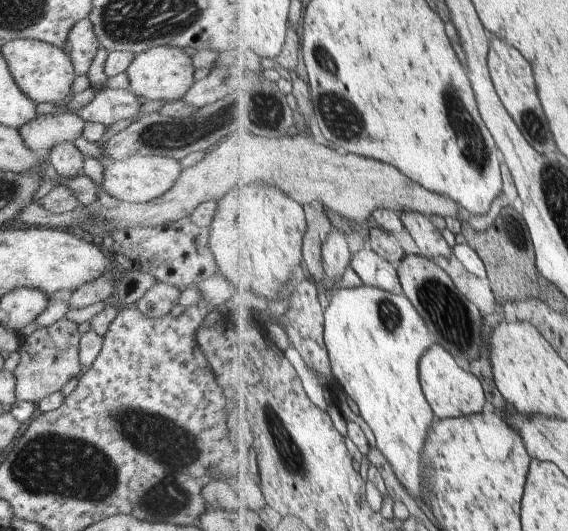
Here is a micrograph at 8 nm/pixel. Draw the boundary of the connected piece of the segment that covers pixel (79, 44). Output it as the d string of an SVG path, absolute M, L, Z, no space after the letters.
M88 18L80 19L69 28L65 38L65 46L66 50L64 51L70 57L75 77L86 75L94 60L96 50L99 48Z

